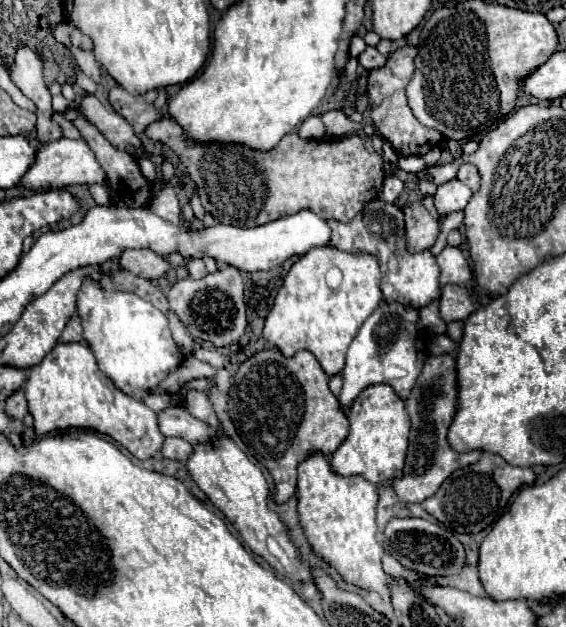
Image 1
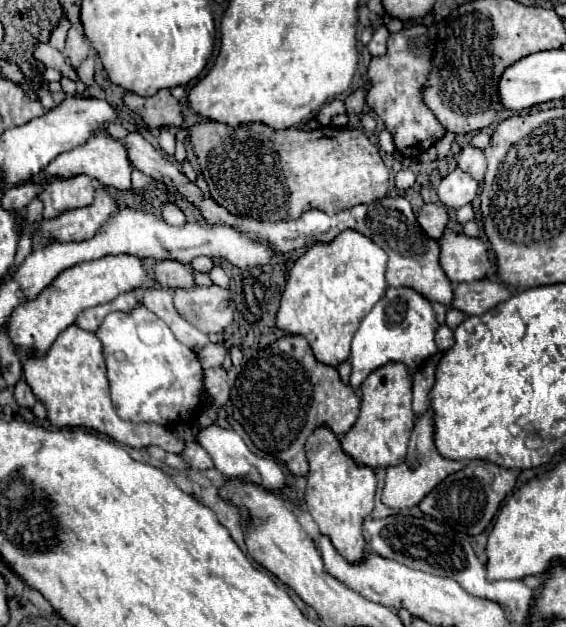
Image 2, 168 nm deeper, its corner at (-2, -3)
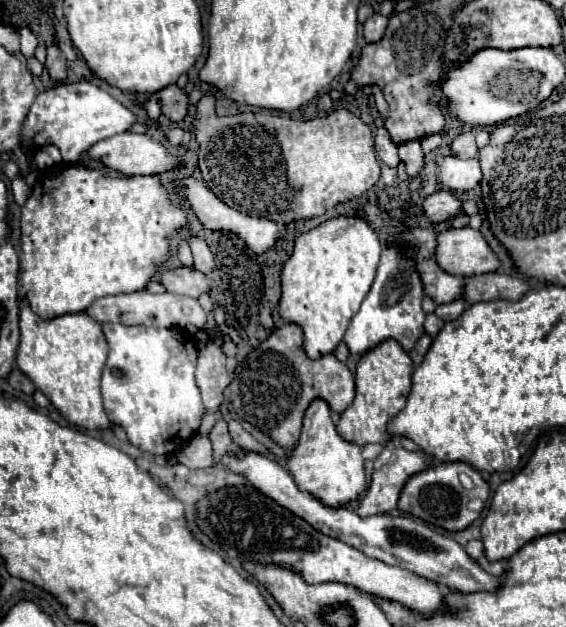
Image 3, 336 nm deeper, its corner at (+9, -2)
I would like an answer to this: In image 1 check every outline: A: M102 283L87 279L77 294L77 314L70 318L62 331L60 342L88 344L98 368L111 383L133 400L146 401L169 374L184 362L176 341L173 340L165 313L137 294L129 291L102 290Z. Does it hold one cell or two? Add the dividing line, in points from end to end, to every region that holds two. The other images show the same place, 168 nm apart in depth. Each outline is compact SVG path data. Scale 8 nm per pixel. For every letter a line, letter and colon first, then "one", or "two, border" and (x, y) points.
A: two, border (77, 312), (80, 317), (82, 339), (84, 341)

